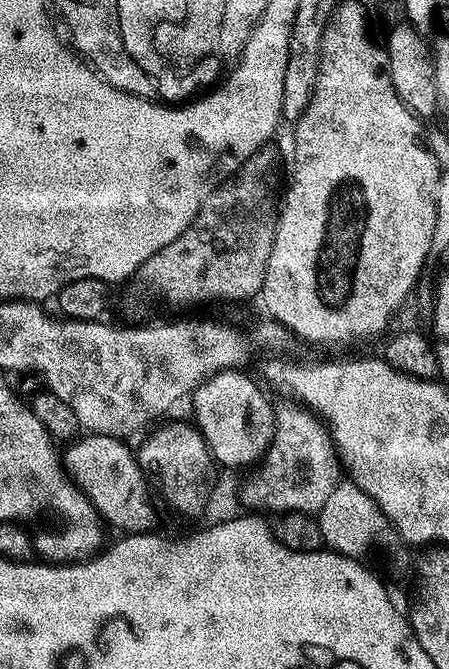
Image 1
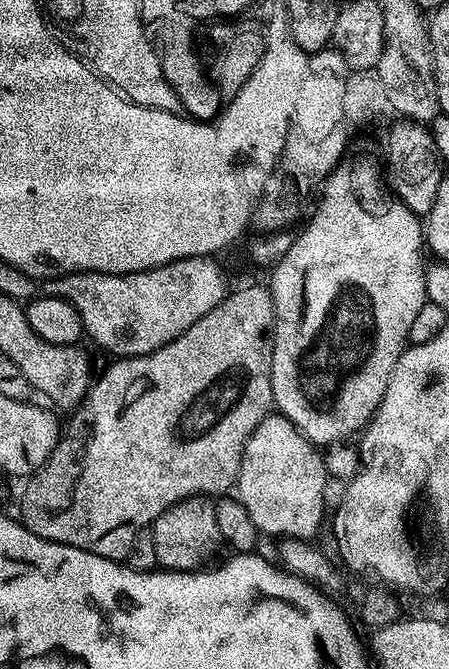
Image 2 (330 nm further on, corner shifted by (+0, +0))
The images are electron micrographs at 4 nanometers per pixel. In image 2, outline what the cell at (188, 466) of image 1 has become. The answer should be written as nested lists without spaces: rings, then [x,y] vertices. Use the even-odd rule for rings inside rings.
[[[192,496],[180,500],[174,506],[165,510],[152,523],[152,552],[161,569],[170,572],[194,572],[203,569],[209,563],[208,559],[222,546],[222,537],[215,517],[216,505],[211,499],[202,496]]]

